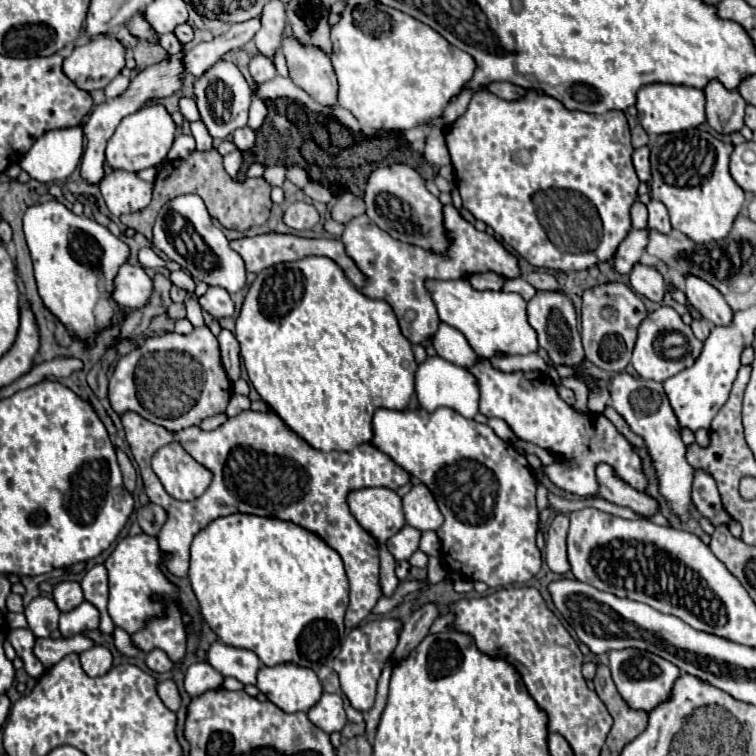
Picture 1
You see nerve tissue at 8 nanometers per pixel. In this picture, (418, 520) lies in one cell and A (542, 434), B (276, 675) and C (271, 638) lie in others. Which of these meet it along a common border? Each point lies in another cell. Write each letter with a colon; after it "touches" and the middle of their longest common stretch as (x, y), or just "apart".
A: apart
B: apart
C: apart

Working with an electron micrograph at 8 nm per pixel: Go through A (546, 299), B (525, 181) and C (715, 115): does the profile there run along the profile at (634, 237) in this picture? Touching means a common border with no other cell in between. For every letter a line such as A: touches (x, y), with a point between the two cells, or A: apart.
A: apart
B: touches (619, 245)
C: apart

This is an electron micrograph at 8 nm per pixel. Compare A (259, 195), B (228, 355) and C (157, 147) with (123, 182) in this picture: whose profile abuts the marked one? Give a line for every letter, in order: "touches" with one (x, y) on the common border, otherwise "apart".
A: touches (144, 207)
B: apart
C: touches (125, 170)

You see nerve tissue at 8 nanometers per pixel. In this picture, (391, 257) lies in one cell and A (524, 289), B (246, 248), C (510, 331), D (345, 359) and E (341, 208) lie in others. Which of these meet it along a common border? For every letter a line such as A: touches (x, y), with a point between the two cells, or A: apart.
A: touches (512, 278)
B: touches (353, 262)
C: touches (430, 293)
D: touches (393, 313)
E: touches (354, 217)

